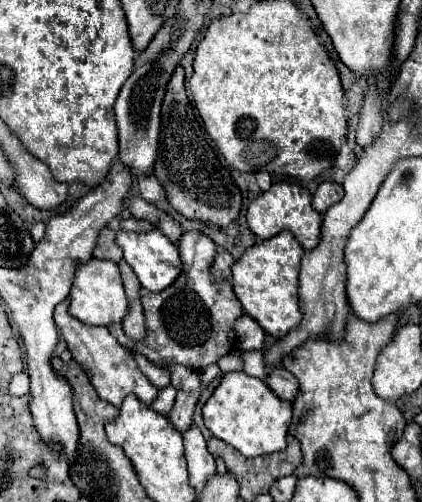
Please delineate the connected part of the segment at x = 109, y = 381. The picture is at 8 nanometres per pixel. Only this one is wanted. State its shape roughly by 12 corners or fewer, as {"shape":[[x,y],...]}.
{"shape":[[68,315],[54,321],[72,359],[104,401],[128,393],[152,403],[158,389],[106,327]]}

